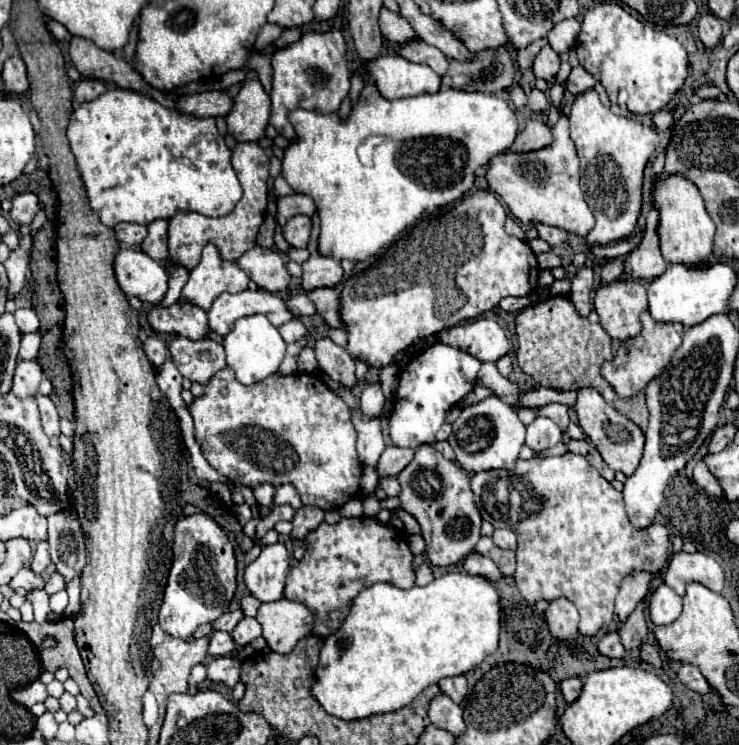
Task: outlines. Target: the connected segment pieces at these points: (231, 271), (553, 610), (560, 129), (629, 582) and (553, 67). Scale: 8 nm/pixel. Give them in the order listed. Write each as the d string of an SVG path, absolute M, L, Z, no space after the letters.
M206 244L200 264L192 268L190 280L182 288L180 300L188 300L208 310L222 292L242 292L248 288L248 282L248 274L240 270L236 262L220 258L218 248Z
M558 598L558 600L550 602L550 606L546 610L546 622L548 622L550 634L558 642L570 642L578 634L580 616L578 616L576 606L570 600Z
M560 112L560 118L554 126L554 140L550 146L516 154L516 152L504 152L500 156L494 156L490 160L490 170L486 174L486 180L490 184L490 190L496 192L510 212L522 222L522 224L550 224L558 226L568 232L576 232L580 236L586 236L592 230L594 216L584 202L582 190L580 190L580 162L576 156L576 148L568 136L568 118L564 112Z
M632 572L622 580L620 592L616 596L616 610L614 610L616 622L624 622L628 614L636 608L636 604L646 596L648 580L650 580L650 574L646 572Z
M544 46L534 60L534 66L532 66L534 76L544 78L546 82L554 82L558 68L560 68L560 56L550 46Z

